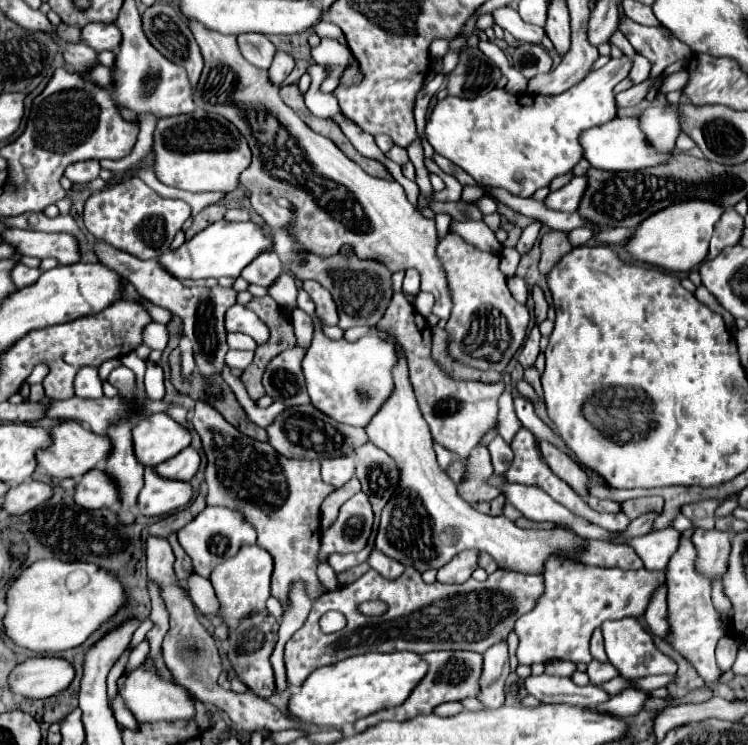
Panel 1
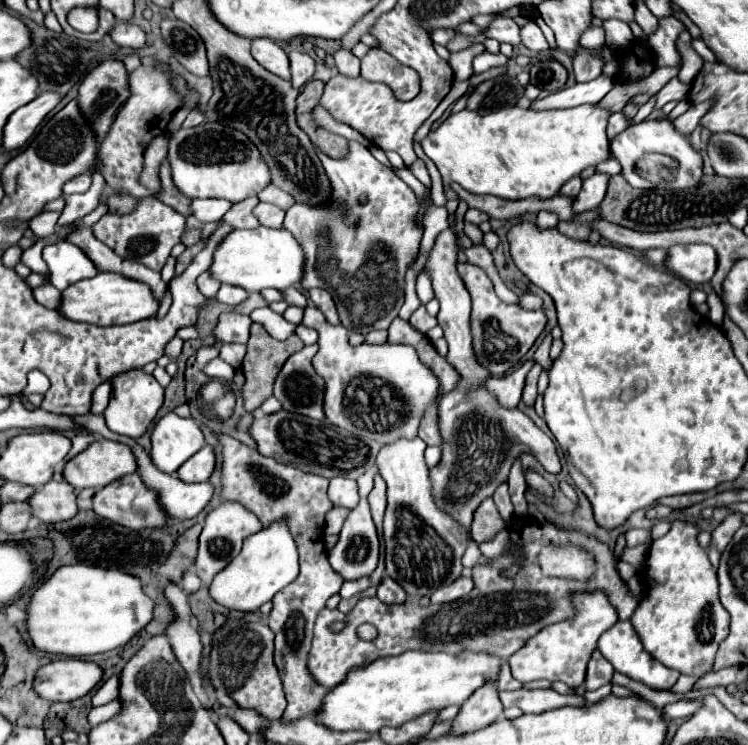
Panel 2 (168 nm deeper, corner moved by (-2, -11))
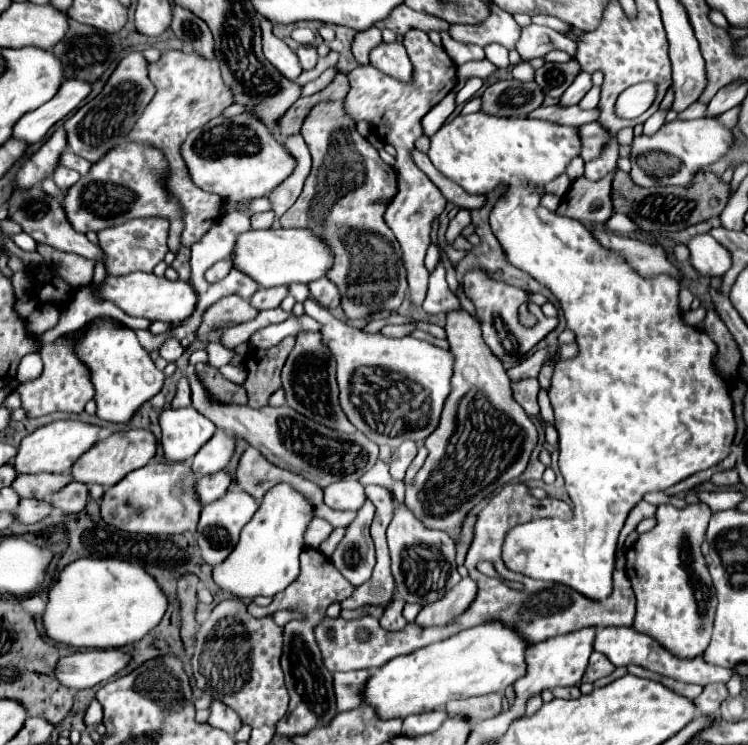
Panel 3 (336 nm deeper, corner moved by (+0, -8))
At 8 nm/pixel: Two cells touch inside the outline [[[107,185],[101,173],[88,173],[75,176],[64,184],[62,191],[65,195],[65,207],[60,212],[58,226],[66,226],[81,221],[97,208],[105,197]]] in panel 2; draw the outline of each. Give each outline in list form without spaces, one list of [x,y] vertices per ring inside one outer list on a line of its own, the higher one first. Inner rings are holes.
[[[97,171],[92,175],[92,184],[87,192],[65,195],[65,207],[60,212],[58,226],[66,226],[81,221],[90,212],[97,208],[105,197],[107,185],[101,173]]]
[[[88,173],[80,174],[80,176],[75,176],[72,180],[69,180],[64,184],[62,191],[63,195],[70,194],[80,194],[82,192],[87,192],[92,184],[92,175]]]

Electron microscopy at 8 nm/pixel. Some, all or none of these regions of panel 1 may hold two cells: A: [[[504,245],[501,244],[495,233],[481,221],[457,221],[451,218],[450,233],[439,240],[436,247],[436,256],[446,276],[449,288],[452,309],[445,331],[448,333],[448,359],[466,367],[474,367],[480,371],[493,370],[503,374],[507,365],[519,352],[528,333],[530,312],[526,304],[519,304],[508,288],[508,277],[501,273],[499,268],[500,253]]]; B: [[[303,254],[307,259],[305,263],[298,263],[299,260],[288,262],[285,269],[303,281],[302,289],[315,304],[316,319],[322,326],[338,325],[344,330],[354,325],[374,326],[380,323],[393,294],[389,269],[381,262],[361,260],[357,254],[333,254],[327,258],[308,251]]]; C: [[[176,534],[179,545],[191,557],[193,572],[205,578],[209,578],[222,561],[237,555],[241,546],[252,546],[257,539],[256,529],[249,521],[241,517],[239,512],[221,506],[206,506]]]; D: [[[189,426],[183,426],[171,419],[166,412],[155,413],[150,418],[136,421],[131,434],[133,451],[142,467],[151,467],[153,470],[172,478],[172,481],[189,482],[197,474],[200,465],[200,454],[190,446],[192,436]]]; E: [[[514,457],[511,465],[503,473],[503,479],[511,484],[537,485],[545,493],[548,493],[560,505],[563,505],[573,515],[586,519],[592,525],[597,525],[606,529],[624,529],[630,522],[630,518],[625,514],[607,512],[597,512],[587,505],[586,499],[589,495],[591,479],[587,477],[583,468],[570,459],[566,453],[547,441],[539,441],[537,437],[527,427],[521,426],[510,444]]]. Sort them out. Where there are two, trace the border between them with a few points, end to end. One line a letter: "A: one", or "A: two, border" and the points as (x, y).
A: two, border (450, 232), (455, 232), (481, 250), (499, 254)
B: two, border (303, 282), (306, 279), (317, 280), (328, 291), (336, 305), (338, 324)
C: one
D: two, border (189, 447), (183, 448), (174, 456), (151, 467)
E: two, border (540, 441), (538, 448), (542, 459), (562, 480), (585, 499)

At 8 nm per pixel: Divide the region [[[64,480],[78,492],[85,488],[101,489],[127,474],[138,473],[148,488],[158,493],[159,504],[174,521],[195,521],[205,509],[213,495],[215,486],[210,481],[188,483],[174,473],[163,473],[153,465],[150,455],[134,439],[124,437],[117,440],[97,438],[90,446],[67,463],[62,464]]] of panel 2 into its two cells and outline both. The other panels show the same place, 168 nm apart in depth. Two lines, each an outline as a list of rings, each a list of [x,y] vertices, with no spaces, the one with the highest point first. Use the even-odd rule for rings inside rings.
[[[124,437],[121,438],[121,441],[122,443],[127,443],[127,445],[132,448],[138,463],[136,473],[141,476],[141,479],[143,479],[143,482],[145,482],[148,488],[158,493],[159,504],[163,510],[165,510],[165,513],[174,521],[197,520],[199,513],[205,509],[211,498],[213,498],[215,486],[213,486],[210,481],[188,483],[184,480],[180,480],[178,475],[174,473],[163,473],[153,465],[153,462],[150,460],[150,455],[147,454],[145,449],[142,448],[139,443],[135,442],[134,439]]]
[[[97,438],[86,450],[62,464],[62,468],[64,480],[80,492],[85,488],[101,489],[127,474],[134,474],[137,471],[138,463],[132,448],[127,443],[122,443],[121,439]]]

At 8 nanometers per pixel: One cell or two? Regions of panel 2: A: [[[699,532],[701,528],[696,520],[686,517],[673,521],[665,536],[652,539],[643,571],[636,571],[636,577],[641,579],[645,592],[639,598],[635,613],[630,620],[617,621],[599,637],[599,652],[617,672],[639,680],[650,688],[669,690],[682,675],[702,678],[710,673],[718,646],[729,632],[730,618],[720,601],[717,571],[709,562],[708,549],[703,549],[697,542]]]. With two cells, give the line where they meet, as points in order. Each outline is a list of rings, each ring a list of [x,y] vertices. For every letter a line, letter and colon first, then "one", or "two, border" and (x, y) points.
A: two, border (630, 620), (642, 645), (662, 663), (682, 674)

